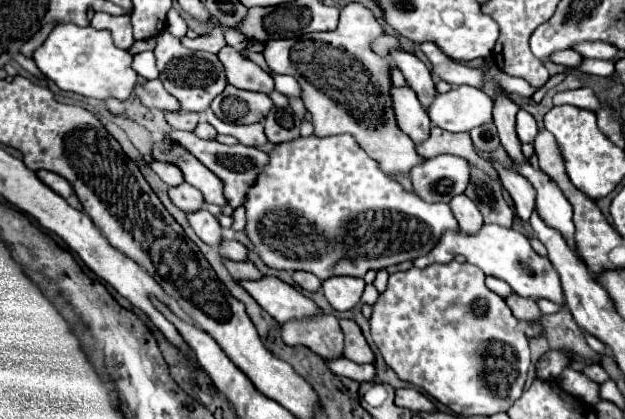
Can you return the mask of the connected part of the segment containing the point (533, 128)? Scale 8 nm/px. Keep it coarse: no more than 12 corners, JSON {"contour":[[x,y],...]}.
{"contour":[[527,111],[517,113],[517,137],[533,143],[537,123]]}

